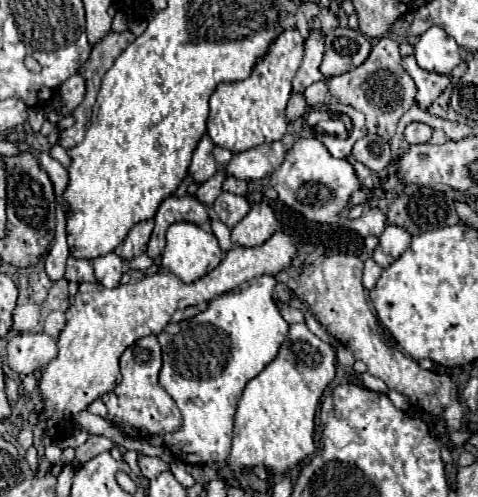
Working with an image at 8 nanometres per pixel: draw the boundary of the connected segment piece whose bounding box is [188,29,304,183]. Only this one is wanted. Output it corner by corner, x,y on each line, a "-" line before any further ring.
284,31
270,47
266,57
254,67
252,75
240,83
232,85
218,85
214,95
210,97
210,115
208,115
208,135
204,135
192,155
190,163
190,177
196,183
208,181
216,175
218,165
212,157
212,147
224,147
230,153
248,151
258,145
270,145
280,141
286,133
286,103
292,93
292,77
296,75
300,61
304,55
304,39
300,33

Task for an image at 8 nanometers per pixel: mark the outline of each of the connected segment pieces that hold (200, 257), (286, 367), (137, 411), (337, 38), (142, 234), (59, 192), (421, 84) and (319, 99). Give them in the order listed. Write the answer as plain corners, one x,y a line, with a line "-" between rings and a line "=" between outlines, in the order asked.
180,221
180,223
172,223
168,227
166,247
164,247
164,253
162,253
162,265
166,269
170,269
176,277
180,277
184,283
192,283
192,281
198,281
200,277
208,275
212,269
218,267
218,263
222,261
222,255
224,253
220,249
214,233
198,227
196,223
=
292,323
276,359
252,381
248,381
236,409
234,443
228,463
234,471
266,465
280,477
286,469
306,459
314,447
314,415
322,391
334,379
336,353
318,339
304,323
=
154,335
142,337
134,345
130,345
120,357
120,369
122,369
120,385
102,395
102,401
108,407
108,421
114,423
128,437
146,439
150,435
174,433
182,427
182,415
174,399
158,383
160,367
162,367
162,355
158,339
=
338,27
326,35
326,53
320,65
324,77
334,77
360,67
372,51
370,39
350,27
=
146,219
146,221
140,221
138,225
134,225
122,243
120,257
132,259
132,257
142,255
146,251
148,239
152,235
152,227
154,227
154,219
=
42,151
39,155
38,161
40,161
42,171
46,171
46,173
48,173
48,177
50,177
52,185
54,185
56,201
60,203
60,207
62,207
62,211
64,211
64,215
66,215
66,217
70,217
70,215
72,215
72,211
70,211
68,201
64,199
64,191
66,191
66,187
68,187
68,169
66,169
62,163
58,163
54,157
50,157
50,153
48,153
48,151
=
402,57
402,67
404,71
414,79
418,93
416,93
416,103
420,107
430,107
432,101
450,85
448,75
440,75
434,71
424,71
414,57
=
322,79
322,81
316,81
312,83
306,91
304,91
304,97
306,97
306,103
310,107
316,107
318,103
328,103
330,101
330,91
328,91
328,83

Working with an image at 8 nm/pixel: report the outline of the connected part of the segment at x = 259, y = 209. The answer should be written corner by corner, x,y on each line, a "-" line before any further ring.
256,203
248,215
232,229
232,243
242,247
254,247
268,241
278,229
276,215
270,205

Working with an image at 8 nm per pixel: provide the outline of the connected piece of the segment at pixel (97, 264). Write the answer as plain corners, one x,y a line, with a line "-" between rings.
116,253
100,255
100,257
92,259
92,265
94,265
94,275
100,285
104,285
108,289
118,287
120,277
122,277
122,259

